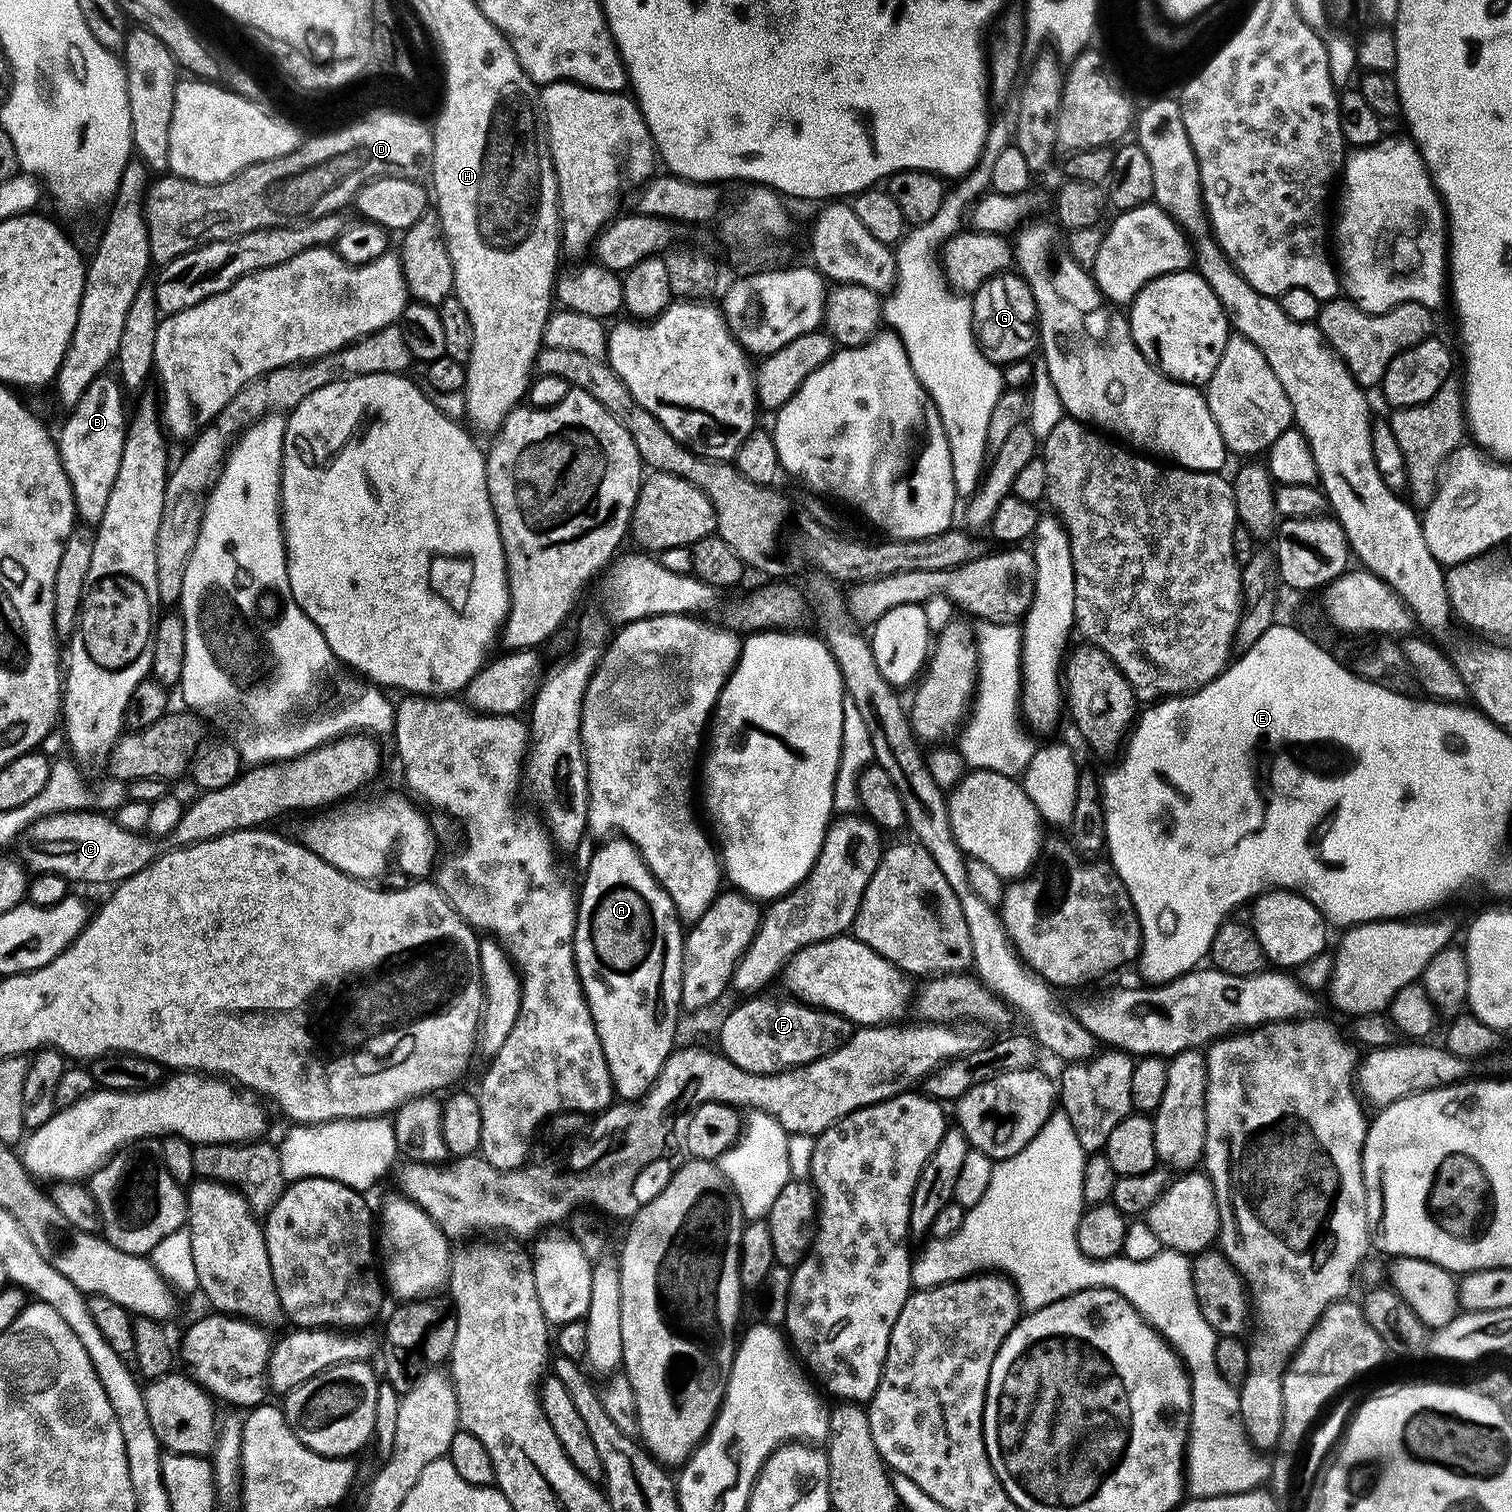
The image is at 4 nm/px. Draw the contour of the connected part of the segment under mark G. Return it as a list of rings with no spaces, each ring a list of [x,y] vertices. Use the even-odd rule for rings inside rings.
[[[1009,270],[992,276],[986,282],[980,284],[980,289],[971,293],[972,301],[972,333],[980,353],[988,359],[991,364],[1003,366],[1013,364],[1019,360],[1027,360],[1037,351],[1040,342],[1040,319],[1036,313],[1034,294],[1030,294],[1030,286],[1024,277],[1015,271]]]

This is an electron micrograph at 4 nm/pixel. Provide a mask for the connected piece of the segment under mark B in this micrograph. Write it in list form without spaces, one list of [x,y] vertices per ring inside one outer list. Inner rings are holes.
[[[111,375],[94,378],[94,382],[86,386],[86,394],[78,398],[78,406],[65,415],[68,417],[60,428],[60,436],[58,432],[60,461],[66,470],[66,478],[70,478],[76,515],[88,526],[99,524],[102,514],[106,514],[106,502],[110,502],[110,490],[114,490],[114,478],[118,478],[118,465],[122,463],[126,396],[119,379]]]

